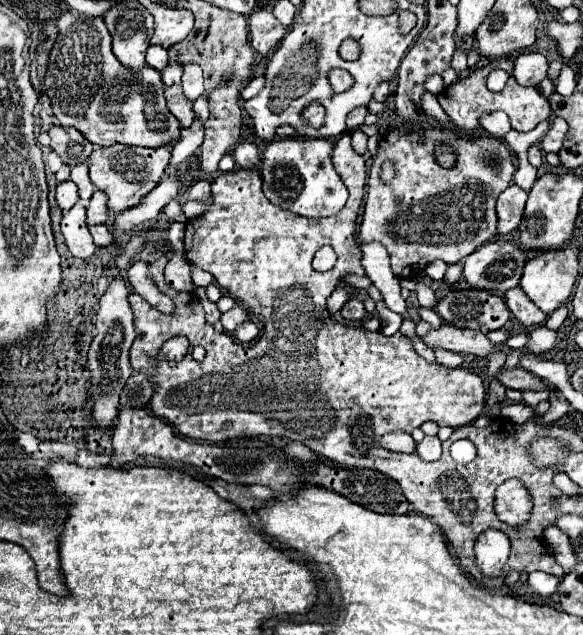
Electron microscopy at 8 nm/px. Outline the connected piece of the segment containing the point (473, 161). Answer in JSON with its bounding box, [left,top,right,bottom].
[359,122,513,278]

